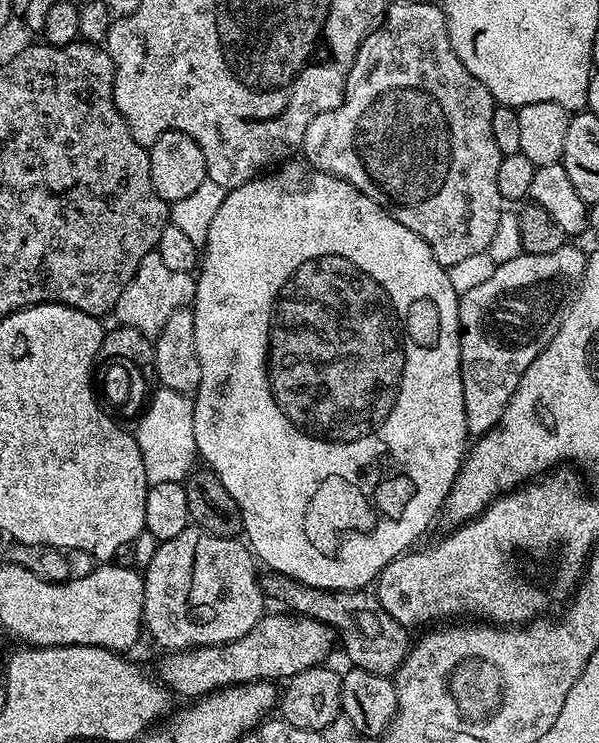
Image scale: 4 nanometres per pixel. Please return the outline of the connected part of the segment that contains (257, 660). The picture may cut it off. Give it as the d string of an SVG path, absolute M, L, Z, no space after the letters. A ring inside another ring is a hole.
M266 614L254 626L254 630L250 630L250 634L242 634L242 638L234 638L234 642L165 651L160 660L160 672L158 671L160 683L169 693L176 695L177 692L180 696L188 696L184 698L199 698L207 696L209 692L216 692L219 688L229 688L235 684L253 684L256 680L286 682L294 674L302 674L302 670L321 667L327 661L324 659L332 652L332 644L334 648L338 640L332 627L305 616L280 615L284 616Z

